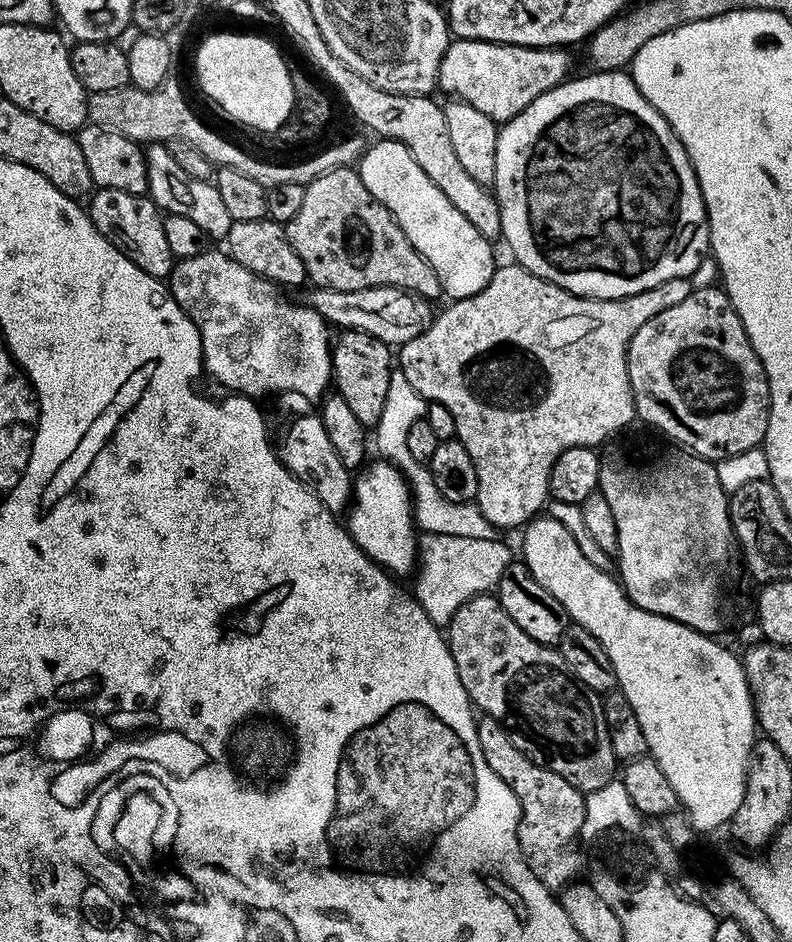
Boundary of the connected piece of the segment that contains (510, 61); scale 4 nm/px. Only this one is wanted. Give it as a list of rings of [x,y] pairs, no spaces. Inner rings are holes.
[[[456,38],[440,63],[438,88],[441,93],[449,92],[449,97],[470,102],[474,110],[482,110],[494,121],[507,122],[526,110],[534,98],[564,83],[569,75],[566,53],[558,48],[523,48]]]

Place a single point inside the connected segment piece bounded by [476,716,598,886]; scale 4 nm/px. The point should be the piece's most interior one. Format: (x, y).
(556, 811)

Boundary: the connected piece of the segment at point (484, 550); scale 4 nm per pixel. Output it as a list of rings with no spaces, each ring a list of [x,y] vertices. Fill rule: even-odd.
[[[425,532],[418,540],[418,563],[414,568],[416,576],[416,588],[414,595],[422,610],[426,610],[426,618],[438,626],[446,626],[450,618],[454,618],[458,606],[475,596],[482,596],[491,593],[499,585],[502,574],[508,564],[513,563],[512,552],[497,538],[458,538],[451,534],[432,534]]]

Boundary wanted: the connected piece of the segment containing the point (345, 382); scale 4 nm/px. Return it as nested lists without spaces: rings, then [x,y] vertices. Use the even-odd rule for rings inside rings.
[[[344,330],[339,335],[330,348],[331,379],[340,387],[338,394],[346,398],[358,422],[364,428],[375,429],[378,418],[382,418],[382,406],[386,406],[386,390],[394,371],[393,349],[365,332]]]

